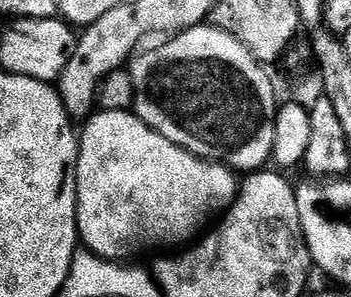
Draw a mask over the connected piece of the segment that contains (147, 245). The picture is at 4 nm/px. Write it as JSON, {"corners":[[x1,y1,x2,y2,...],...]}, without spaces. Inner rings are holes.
{"corners":[[100,109,86,119,84,126,87,127,81,130,79,163,75,169,75,215,82,245,97,256,131,260,134,254,143,254,146,250,159,250,162,246,182,247,200,237,210,218,218,219,235,203,241,185,236,171,222,162,209,162,182,150,146,126,131,110]]}

